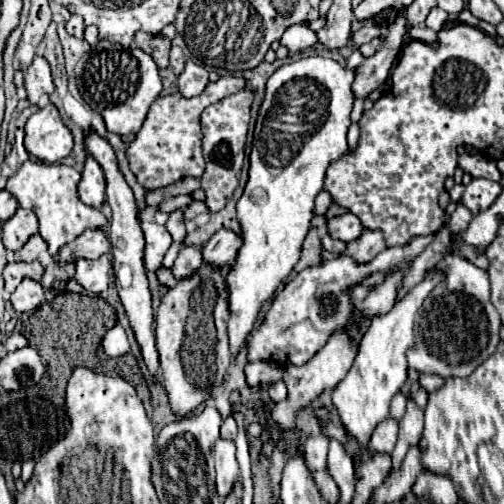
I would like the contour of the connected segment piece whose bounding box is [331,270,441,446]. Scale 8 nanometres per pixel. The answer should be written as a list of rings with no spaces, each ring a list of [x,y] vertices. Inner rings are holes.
[[[429,270],[421,284],[413,288],[413,300],[401,300],[389,314],[373,318],[369,330],[363,334],[359,342],[357,356],[347,372],[347,376],[335,386],[333,390],[333,408],[341,418],[347,432],[361,444],[367,446],[373,430],[377,424],[389,418],[389,402],[401,390],[407,380],[407,366],[405,366],[405,350],[413,346],[413,324],[415,314],[421,308],[427,294],[441,282],[441,272]]]

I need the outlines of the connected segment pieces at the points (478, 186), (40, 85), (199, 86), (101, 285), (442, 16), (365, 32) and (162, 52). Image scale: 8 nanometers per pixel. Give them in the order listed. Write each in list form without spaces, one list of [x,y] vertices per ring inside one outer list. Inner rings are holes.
[[[473,178],[461,196],[461,204],[471,210],[471,214],[479,214],[481,210],[487,210],[497,196],[501,194],[501,184],[489,182],[485,178]]]
[[[35,56],[33,64],[25,72],[25,88],[31,104],[37,104],[41,94],[53,94],[55,84],[51,78],[51,68],[49,62],[43,56]]]
[[[187,60],[185,70],[179,76],[179,90],[181,90],[181,94],[185,98],[199,96],[205,90],[207,84],[209,84],[209,72],[201,64],[195,64],[193,60]]]
[[[107,254],[99,256],[97,260],[81,260],[75,264],[77,274],[75,280],[89,292],[101,294],[109,288],[111,282],[111,260]]]
[[[433,8],[433,10],[429,12],[429,16],[427,16],[425,24],[427,24],[427,28],[431,28],[431,30],[439,32],[439,30],[443,28],[445,20],[447,20],[447,12],[445,12],[445,10],[441,10],[441,8]]]
[[[365,22],[361,28],[357,28],[357,30],[353,32],[353,44],[359,48],[361,44],[367,44],[367,42],[371,42],[371,40],[377,38],[377,36],[381,36],[379,26],[377,26],[375,22]]]
[[[137,32],[135,34],[135,44],[139,50],[147,52],[159,68],[169,66],[169,50],[171,50],[171,40],[163,34],[147,34],[147,32]]]

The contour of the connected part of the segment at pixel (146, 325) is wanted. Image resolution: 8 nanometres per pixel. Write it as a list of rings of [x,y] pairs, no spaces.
[[[91,132],[85,138],[85,146],[87,152],[101,164],[103,172],[105,172],[105,180],[107,180],[107,204],[111,206],[111,226],[109,226],[109,240],[111,240],[111,248],[113,248],[113,272],[115,272],[115,284],[117,284],[117,292],[121,296],[121,302],[127,310],[131,328],[135,332],[135,338],[141,346],[141,354],[143,360],[151,372],[151,376],[159,376],[159,354],[155,348],[155,332],[153,332],[153,308],[151,308],[151,294],[149,294],[149,286],[147,286],[147,274],[145,274],[145,266],[143,266],[143,258],[141,258],[141,222],[137,220],[137,204],[133,198],[131,188],[127,186],[123,174],[119,172],[117,166],[117,158],[113,148],[109,146],[109,142],[105,138],[101,138],[97,132]]]

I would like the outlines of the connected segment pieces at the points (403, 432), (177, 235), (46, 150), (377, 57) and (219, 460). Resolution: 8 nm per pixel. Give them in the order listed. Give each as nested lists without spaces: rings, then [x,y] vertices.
[[[411,396],[408,397],[405,416],[399,424],[399,440],[395,444],[395,450],[391,454],[393,468],[399,468],[407,450],[417,445],[424,428],[424,412],[419,408]]]
[[[179,208],[179,210],[171,212],[165,226],[167,226],[167,230],[169,230],[171,238],[173,238],[173,244],[169,246],[169,250],[167,250],[167,254],[165,254],[165,258],[163,258],[161,264],[163,264],[163,268],[171,270],[171,266],[173,266],[173,262],[175,262],[179,250],[183,248],[183,238],[185,238],[185,234],[187,234],[187,232],[185,232],[185,226],[183,226],[183,210]]]
[[[47,104],[29,116],[25,124],[25,148],[29,154],[51,164],[69,156],[73,136],[61,122],[61,116],[53,104]]]
[[[407,6],[399,10],[395,22],[385,30],[383,34],[385,42],[381,44],[381,48],[357,68],[357,78],[353,82],[353,94],[357,98],[367,98],[373,90],[385,84],[389,70],[395,62],[393,58],[397,58],[405,34],[407,34]]]
[[[219,438],[213,446],[213,456],[217,468],[217,494],[225,498],[231,492],[235,480],[239,478],[239,466],[235,460],[235,442]]]

